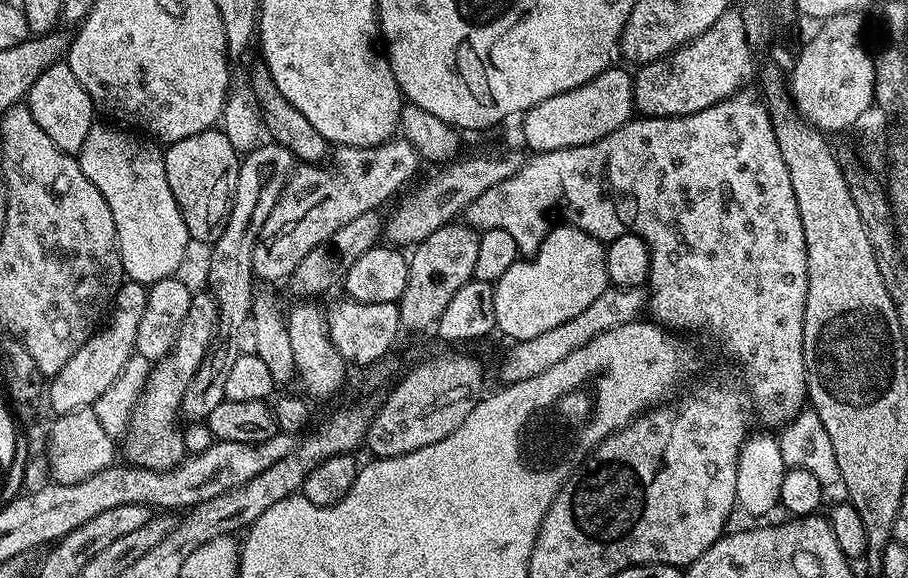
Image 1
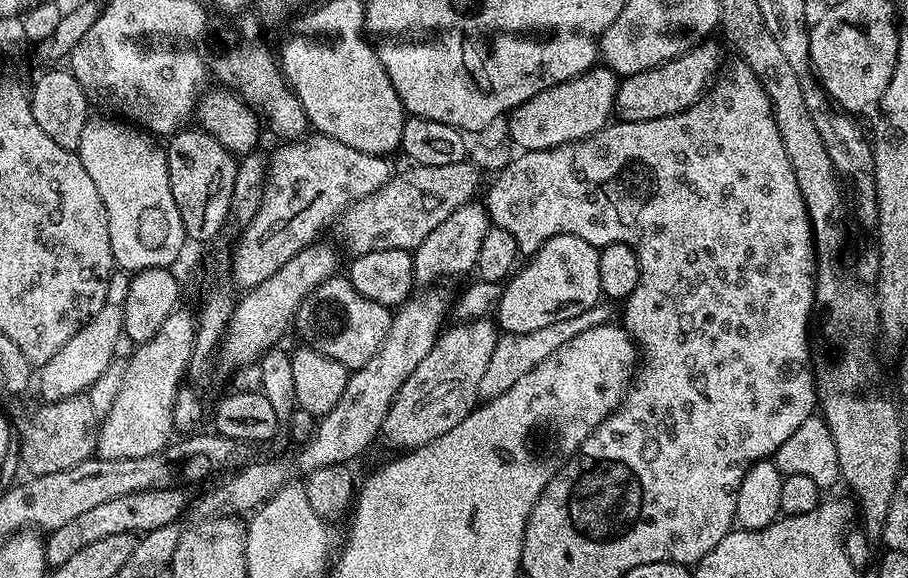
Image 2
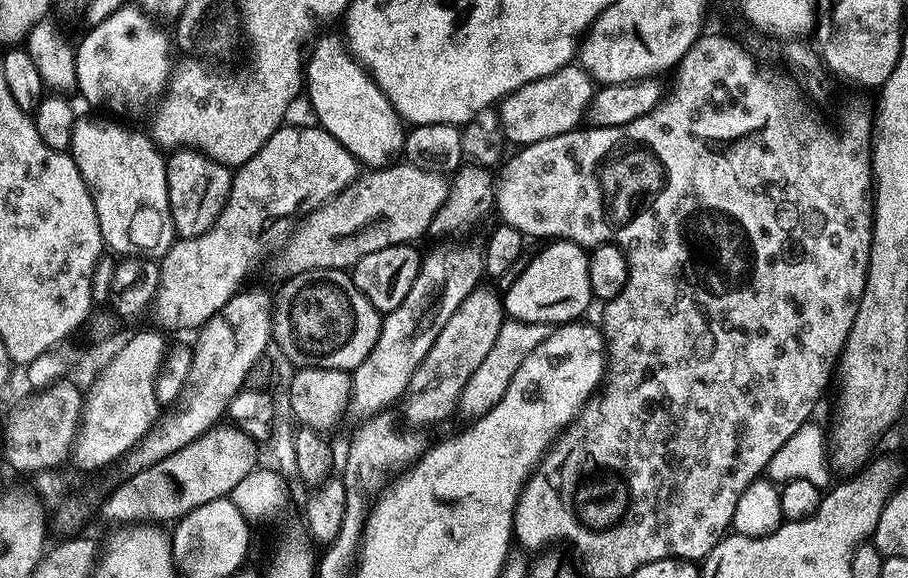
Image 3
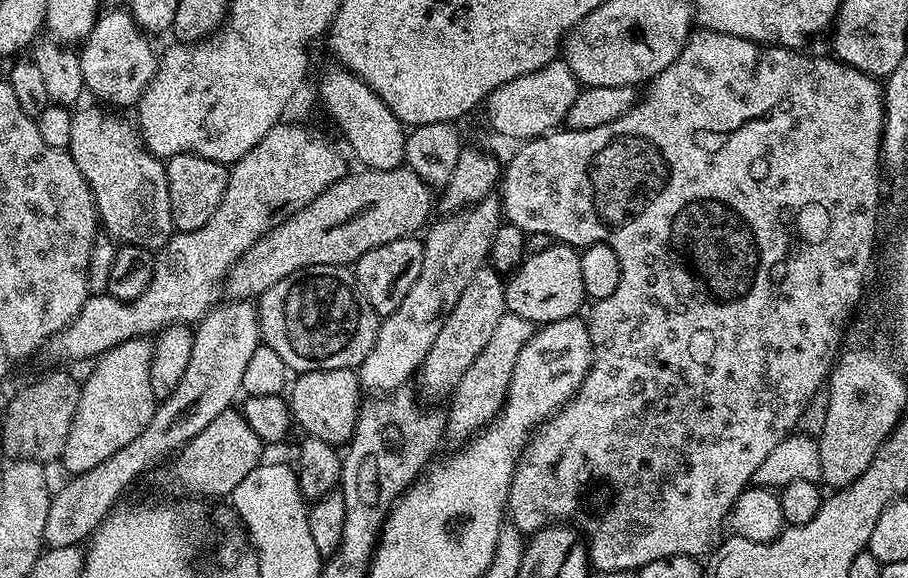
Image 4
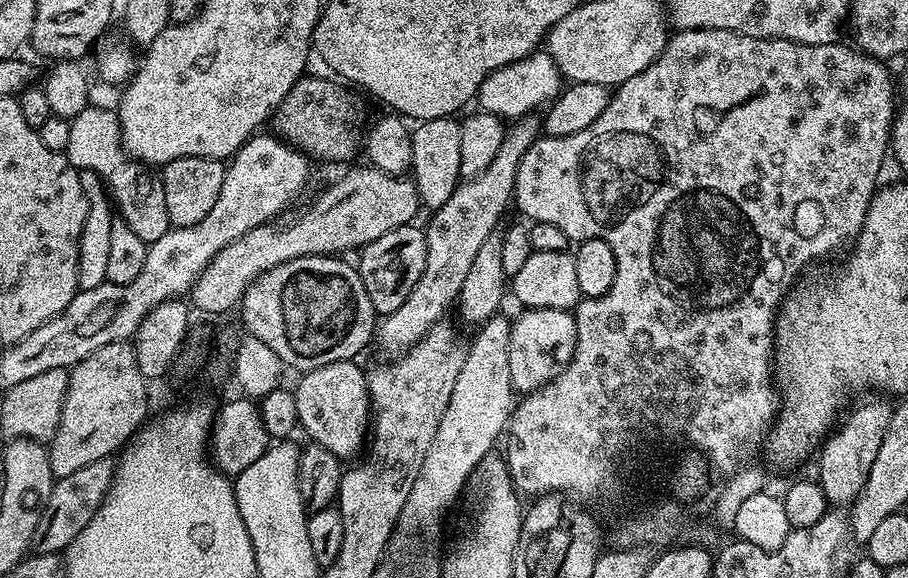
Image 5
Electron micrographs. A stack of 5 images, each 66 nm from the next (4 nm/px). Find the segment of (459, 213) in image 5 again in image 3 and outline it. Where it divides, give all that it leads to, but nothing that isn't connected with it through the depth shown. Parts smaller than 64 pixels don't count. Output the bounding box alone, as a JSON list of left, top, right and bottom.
[346,250,481,422]

